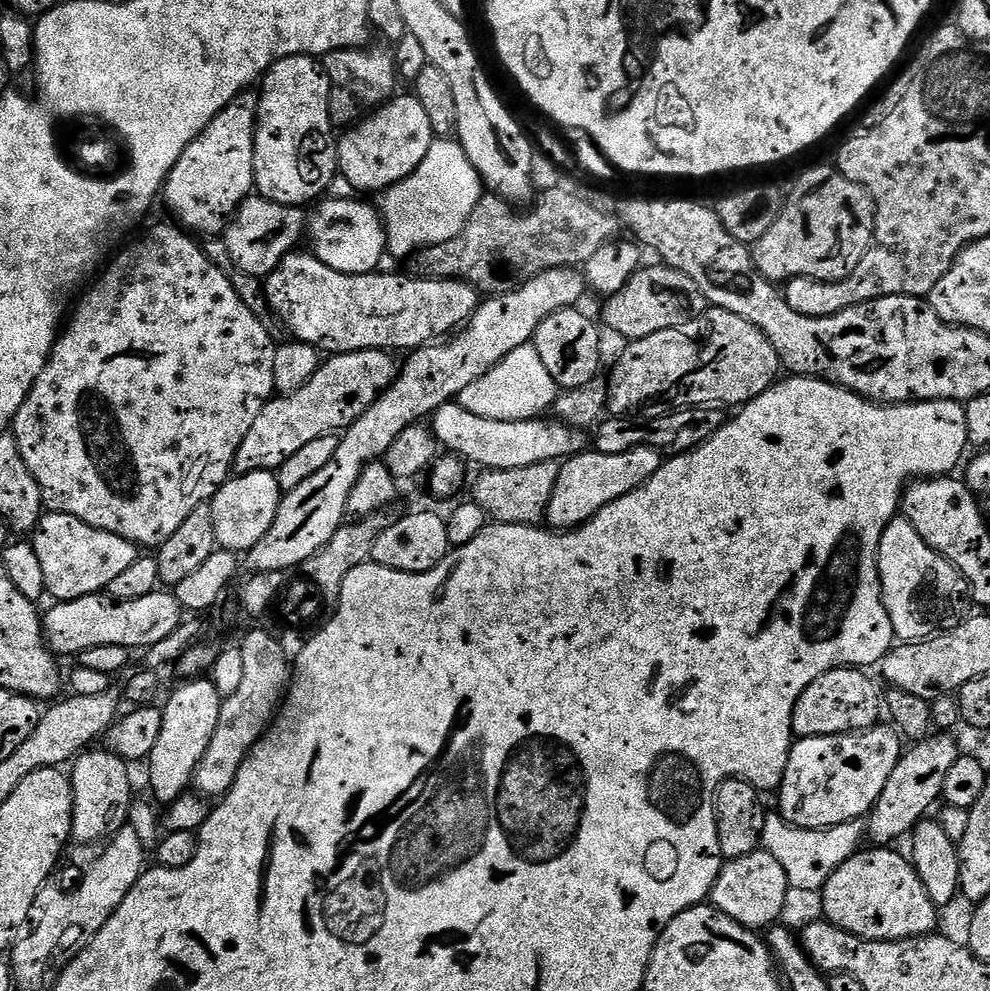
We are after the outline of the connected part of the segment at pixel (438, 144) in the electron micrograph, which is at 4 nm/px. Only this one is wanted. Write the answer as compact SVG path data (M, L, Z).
M436 138L421 164L405 180L383 193L384 201L378 211L384 222L384 233L388 236L387 251L396 256L408 256L428 248L432 244L450 242L456 232L466 226L474 206L478 206L482 195L482 181L478 170L466 158L459 140Z

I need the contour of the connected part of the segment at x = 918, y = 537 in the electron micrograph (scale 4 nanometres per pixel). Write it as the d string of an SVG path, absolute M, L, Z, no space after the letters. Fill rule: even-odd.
M902 514L897 515L890 526L886 526L886 534L882 534L878 566L886 614L890 614L892 631L900 642L919 642L937 635L948 611L959 606L960 595L963 597L966 592L955 566L945 556L926 546L926 542L922 542L922 534L918 534Z

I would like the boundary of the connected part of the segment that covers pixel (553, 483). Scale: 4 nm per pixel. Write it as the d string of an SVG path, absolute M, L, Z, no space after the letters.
M547 460L534 466L514 470L484 470L479 473L472 488L471 499L488 515L489 521L498 524L527 524L536 526L547 517L550 498L558 486L561 461Z

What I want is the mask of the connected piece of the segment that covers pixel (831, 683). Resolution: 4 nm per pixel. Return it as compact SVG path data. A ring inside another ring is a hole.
M832 668L818 678L798 698L792 715L792 735L799 738L815 736L846 736L850 732L865 732L882 720L882 692L867 671L859 668Z

